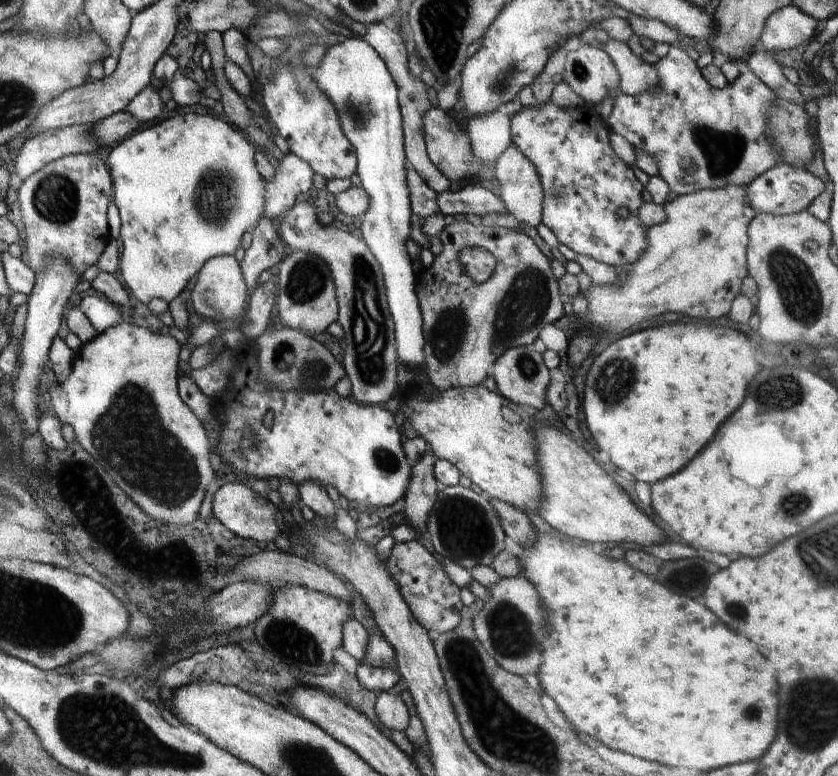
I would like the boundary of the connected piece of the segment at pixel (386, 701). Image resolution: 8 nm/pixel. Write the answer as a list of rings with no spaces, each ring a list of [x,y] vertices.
[[[387,691],[377,693],[375,708],[378,723],[388,732],[405,732],[410,726],[410,714],[400,694]]]

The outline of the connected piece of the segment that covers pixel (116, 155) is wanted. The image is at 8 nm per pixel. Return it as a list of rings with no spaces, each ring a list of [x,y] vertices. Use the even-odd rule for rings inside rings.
[[[180,114],[134,132],[110,152],[114,204],[120,211],[124,245],[119,270],[132,296],[144,305],[154,298],[172,303],[210,258],[234,255],[243,234],[256,229],[264,216],[265,181],[256,169],[256,147],[229,125],[208,115]]]

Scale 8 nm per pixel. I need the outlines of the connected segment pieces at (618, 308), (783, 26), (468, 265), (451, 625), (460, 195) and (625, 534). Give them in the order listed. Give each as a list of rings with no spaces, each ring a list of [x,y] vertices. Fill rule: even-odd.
[[[730,184],[726,188],[704,189],[679,195],[672,202],[665,203],[666,220],[662,224],[646,228],[648,248],[638,258],[638,262],[632,264],[628,280],[622,282],[621,286],[615,286],[615,283],[599,286],[593,282],[584,292],[588,312],[576,317],[592,325],[587,331],[622,332],[628,326],[636,326],[646,318],[666,312],[680,312],[696,320],[718,320],[720,316],[726,316],[736,296],[741,294],[742,280],[749,275],[746,255],[749,244],[748,226],[757,211],[750,206],[750,200],[746,198],[748,194],[744,190],[746,186],[742,184]]]
[[[789,5],[772,12],[762,26],[758,42],[766,50],[776,52],[792,50],[807,43],[819,31],[819,22],[795,5]]]
[[[470,246],[460,252],[460,266],[474,284],[482,284],[493,276],[497,261],[486,248]]]
[[[420,541],[394,544],[394,548],[384,564],[386,564],[390,576],[394,578],[394,582],[398,584],[398,592],[410,606],[412,616],[427,632],[438,630],[438,632],[444,633],[454,631],[454,628],[458,627],[463,608],[460,598],[461,589],[446,575],[442,568],[443,564],[440,564],[428,552]]]
[[[475,182],[466,184],[465,189],[462,188],[457,192],[450,190],[440,192],[436,196],[436,201],[442,215],[453,215],[454,218],[469,214],[480,217],[498,213],[506,214],[506,206],[502,200]]]
[[[538,423],[536,426],[538,436],[538,464],[542,468],[542,500],[540,500],[540,517],[548,522],[554,530],[558,530],[570,538],[578,538],[586,543],[608,544],[616,543],[621,546],[625,542],[636,543],[638,546],[660,544],[666,540],[664,526],[654,524],[650,516],[646,516],[626,494],[626,490],[618,485],[615,480],[596,463],[594,458],[582,446],[578,446],[572,437],[562,434],[554,426]]]

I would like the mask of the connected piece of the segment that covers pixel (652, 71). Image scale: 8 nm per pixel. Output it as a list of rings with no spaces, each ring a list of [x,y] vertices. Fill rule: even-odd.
[[[609,39],[604,50],[612,60],[620,76],[620,91],[628,96],[638,96],[642,92],[658,94],[658,72],[655,64],[648,64],[634,52],[626,42]]]

